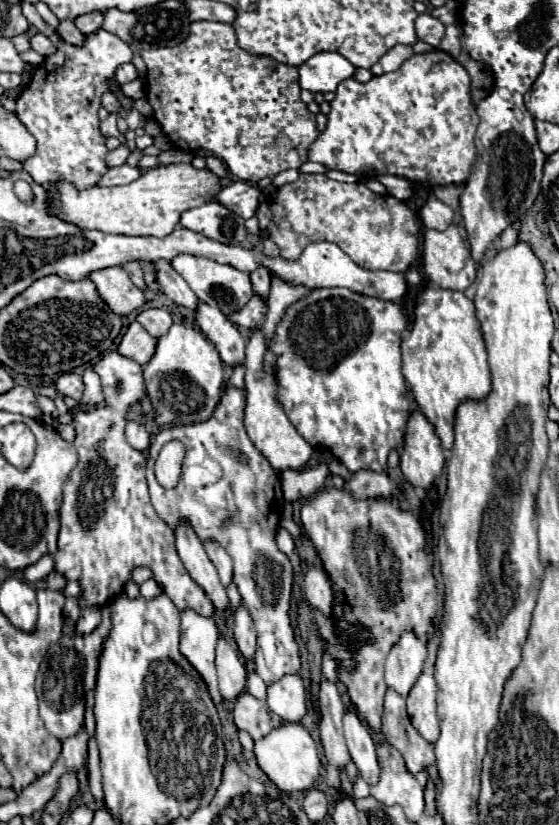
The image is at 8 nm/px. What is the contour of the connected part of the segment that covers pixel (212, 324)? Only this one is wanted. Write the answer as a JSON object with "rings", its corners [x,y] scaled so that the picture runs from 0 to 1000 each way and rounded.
{"rings":[[[354,368],[351,376],[354,393],[361,402],[383,415],[386,424],[394,427],[394,434],[404,444],[419,446],[436,441],[436,424],[440,424],[440,412],[429,405],[429,400],[390,376],[369,368]]]}

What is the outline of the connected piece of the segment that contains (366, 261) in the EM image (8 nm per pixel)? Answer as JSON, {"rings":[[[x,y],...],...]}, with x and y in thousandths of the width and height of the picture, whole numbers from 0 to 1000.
{"rings":[[[537,211],[537,216],[522,223],[497,228],[494,240],[483,247],[487,269],[479,274],[483,291],[497,296],[501,310],[512,315],[530,315],[544,298],[555,293],[597,293],[619,305],[640,322],[658,327],[698,327],[698,330],[726,330],[751,308],[751,274],[742,258],[705,238],[680,238],[662,233],[648,221],[615,223],[583,216],[580,211]]]}

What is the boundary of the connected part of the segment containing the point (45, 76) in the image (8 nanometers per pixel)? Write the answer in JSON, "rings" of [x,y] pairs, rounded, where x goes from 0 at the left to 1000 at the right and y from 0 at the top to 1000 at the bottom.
{"rings":[[[36,2],[36,10],[47,24],[104,56],[100,65],[86,68],[68,80],[57,99],[29,121],[32,143],[68,172],[64,189],[43,196],[43,206],[72,225],[86,225],[100,218],[122,218],[136,228],[168,225],[193,208],[193,199],[186,196],[193,179],[179,162],[175,143],[179,114],[190,112],[190,95],[204,95],[215,78],[236,75],[240,63],[218,46],[208,46],[208,41],[190,36],[175,36],[154,46],[150,56],[136,58],[107,48],[107,44],[79,29],[57,5]]]}

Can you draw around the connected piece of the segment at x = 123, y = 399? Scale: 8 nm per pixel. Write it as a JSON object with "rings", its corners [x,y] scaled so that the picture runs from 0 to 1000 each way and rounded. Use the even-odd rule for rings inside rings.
{"rings":[[[193,427],[168,441],[168,451],[182,461],[182,473],[193,495],[200,495],[208,501],[199,501],[193,496],[132,501],[129,515],[136,521],[132,541],[140,545],[140,565],[114,589],[114,608],[107,618],[111,638],[104,647],[104,669],[97,672],[100,691],[122,703],[143,703],[150,715],[143,735],[186,735],[190,730],[218,720],[222,708],[229,705],[233,691],[240,686],[261,686],[272,691],[272,701],[283,705],[290,718],[311,730],[322,742],[340,737],[354,744],[379,747],[376,727],[369,725],[361,713],[336,698],[329,684],[315,672],[308,642],[283,628],[268,611],[261,587],[261,553],[225,536],[225,499],[240,487],[247,487],[261,478],[254,444],[247,439],[236,439],[233,434],[215,432],[211,427]]]}

